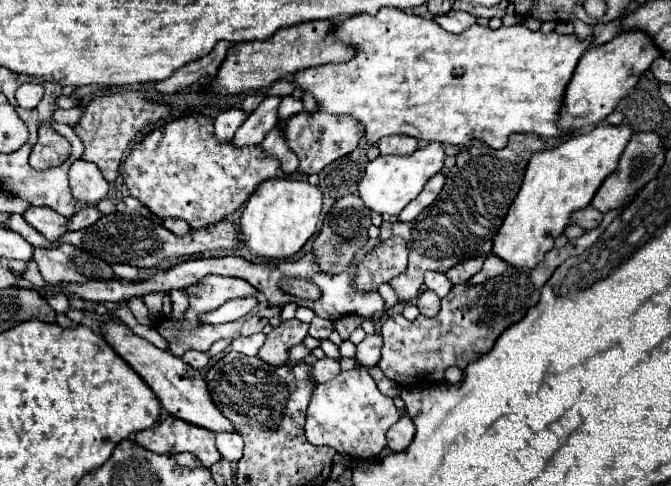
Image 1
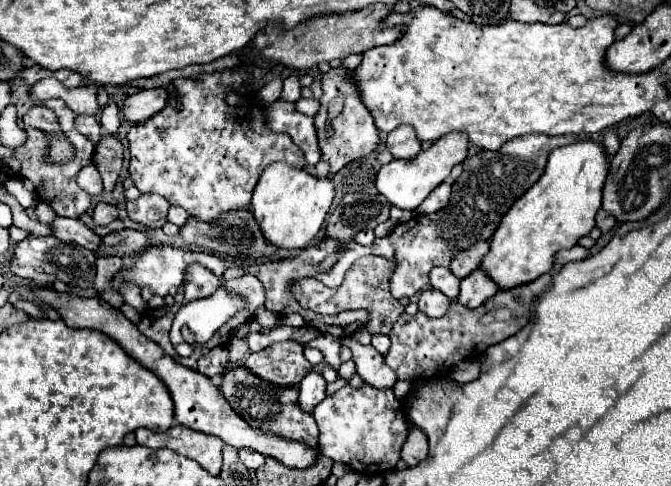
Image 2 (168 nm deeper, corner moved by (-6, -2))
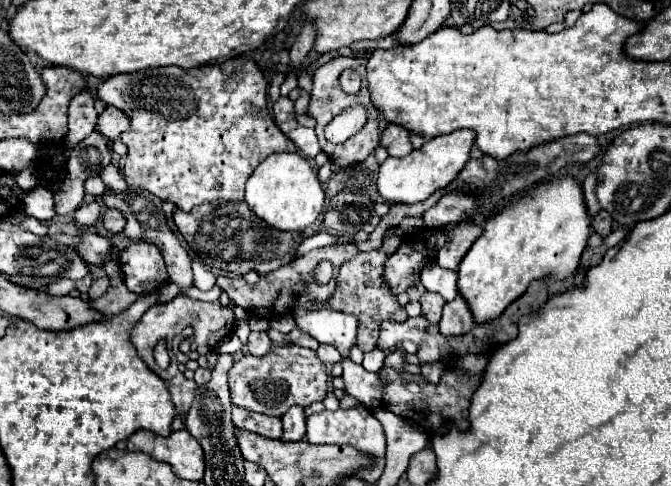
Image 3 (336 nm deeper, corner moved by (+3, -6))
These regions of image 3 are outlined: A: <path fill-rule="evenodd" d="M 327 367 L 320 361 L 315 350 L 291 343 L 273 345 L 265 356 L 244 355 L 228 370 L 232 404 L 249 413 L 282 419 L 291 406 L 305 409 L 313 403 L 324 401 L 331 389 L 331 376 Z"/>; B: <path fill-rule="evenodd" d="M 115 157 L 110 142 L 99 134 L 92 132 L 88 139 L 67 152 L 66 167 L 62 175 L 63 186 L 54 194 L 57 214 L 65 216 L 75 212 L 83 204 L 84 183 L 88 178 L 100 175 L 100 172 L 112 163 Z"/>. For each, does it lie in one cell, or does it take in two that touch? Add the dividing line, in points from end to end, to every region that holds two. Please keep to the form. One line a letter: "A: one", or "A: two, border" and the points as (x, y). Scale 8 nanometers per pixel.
A: one
B: one

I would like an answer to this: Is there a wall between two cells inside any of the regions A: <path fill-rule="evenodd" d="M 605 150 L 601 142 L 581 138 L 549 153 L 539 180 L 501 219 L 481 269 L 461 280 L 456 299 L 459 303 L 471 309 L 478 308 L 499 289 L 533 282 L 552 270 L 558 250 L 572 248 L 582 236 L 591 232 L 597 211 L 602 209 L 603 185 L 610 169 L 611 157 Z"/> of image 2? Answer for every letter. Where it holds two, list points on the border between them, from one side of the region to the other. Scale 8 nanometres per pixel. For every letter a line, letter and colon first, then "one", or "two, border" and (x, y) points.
A: two, border (481, 269), (491, 278), (500, 288)

